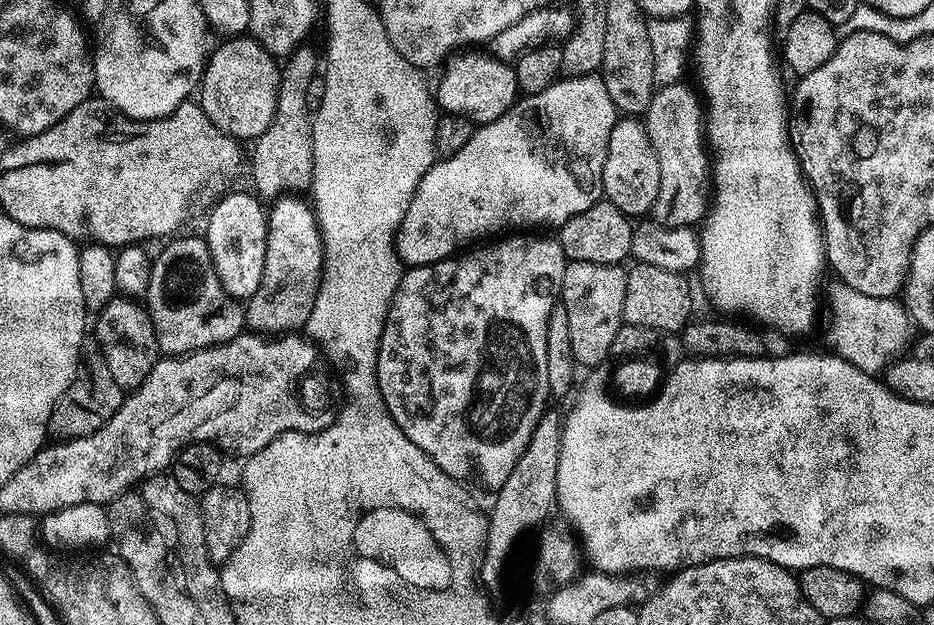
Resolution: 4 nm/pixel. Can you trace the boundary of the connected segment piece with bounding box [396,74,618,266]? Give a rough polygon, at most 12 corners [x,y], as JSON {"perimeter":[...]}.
{"perimeter":[[598,74],[479,125],[426,170],[408,266],[602,199],[617,119]]}

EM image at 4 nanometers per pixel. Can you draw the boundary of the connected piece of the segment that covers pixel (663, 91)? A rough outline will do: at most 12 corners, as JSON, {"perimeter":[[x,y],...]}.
{"perimeter":[[684,82],[646,113],[658,154],[651,219],[691,228],[710,211],[706,108]]}

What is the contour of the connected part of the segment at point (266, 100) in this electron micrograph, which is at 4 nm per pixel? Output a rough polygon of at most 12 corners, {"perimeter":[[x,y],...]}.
{"perimeter":[[251,35],[213,47],[199,106],[255,141],[274,118],[280,68]]}

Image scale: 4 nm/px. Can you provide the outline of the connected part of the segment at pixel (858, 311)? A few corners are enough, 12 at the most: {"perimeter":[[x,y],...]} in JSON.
{"perimeter":[[833,282],[829,349],[880,374],[914,325],[899,299]]}

